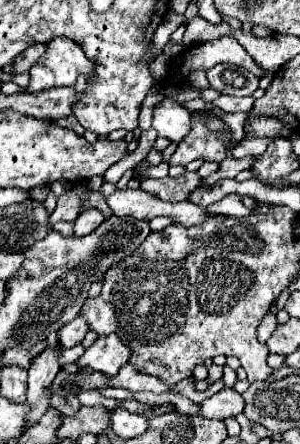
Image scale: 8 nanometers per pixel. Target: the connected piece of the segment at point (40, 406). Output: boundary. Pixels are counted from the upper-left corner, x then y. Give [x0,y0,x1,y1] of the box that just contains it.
[26,350,58,428]

